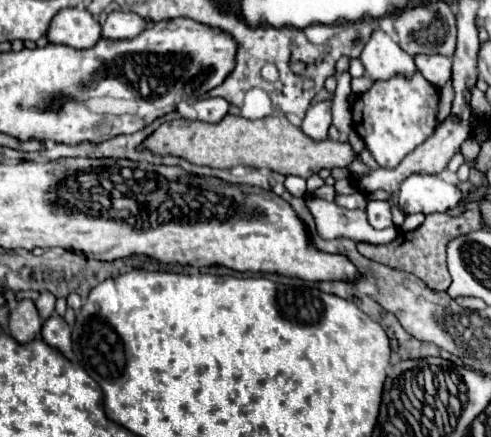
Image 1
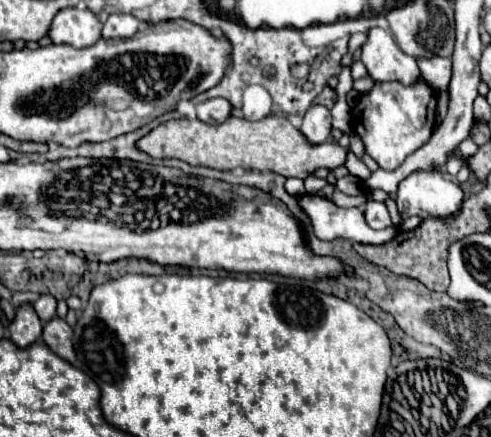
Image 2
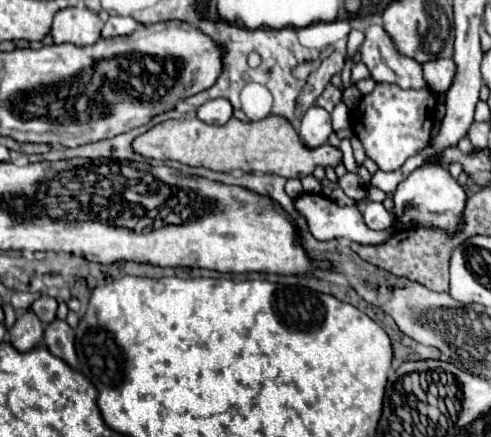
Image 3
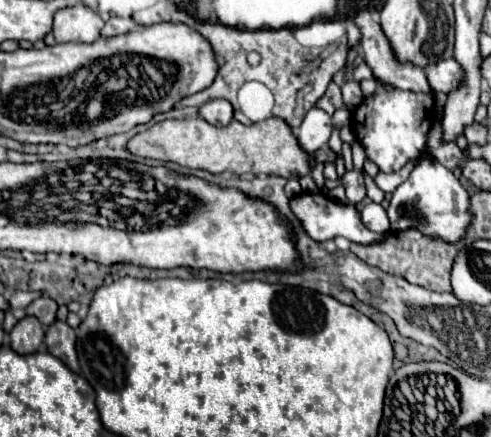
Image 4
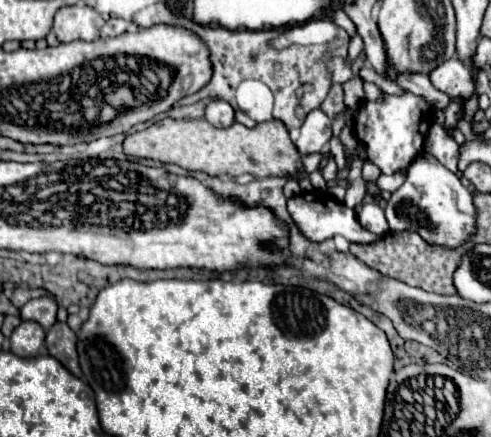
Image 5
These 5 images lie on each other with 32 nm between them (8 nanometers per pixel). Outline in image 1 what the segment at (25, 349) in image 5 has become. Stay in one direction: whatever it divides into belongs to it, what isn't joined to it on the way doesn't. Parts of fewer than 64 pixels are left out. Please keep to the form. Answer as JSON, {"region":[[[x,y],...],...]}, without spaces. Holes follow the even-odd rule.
{"region":[[[32,300],[16,302],[16,306],[12,308],[12,314],[10,314],[10,326],[8,326],[10,336],[18,344],[26,344],[26,342],[32,342],[34,338],[38,338],[40,330],[42,330],[42,320],[38,316],[34,302]]]}

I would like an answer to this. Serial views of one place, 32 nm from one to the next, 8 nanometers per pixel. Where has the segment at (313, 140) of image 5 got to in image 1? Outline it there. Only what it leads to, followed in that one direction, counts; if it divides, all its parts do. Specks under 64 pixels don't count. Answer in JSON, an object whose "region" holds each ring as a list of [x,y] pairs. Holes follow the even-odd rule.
{"region":[[[318,102],[312,104],[302,120],[302,132],[312,138],[314,142],[322,142],[328,138],[328,128],[332,124],[332,114],[330,114],[330,104],[328,102]]]}

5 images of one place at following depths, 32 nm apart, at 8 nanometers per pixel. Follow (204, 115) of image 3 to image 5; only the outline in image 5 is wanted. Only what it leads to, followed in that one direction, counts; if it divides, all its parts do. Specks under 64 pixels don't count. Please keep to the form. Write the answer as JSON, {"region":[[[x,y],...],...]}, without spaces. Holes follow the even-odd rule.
{"region":[[[214,100],[206,106],[204,118],[216,128],[228,128],[234,124],[234,108],[226,100]]]}

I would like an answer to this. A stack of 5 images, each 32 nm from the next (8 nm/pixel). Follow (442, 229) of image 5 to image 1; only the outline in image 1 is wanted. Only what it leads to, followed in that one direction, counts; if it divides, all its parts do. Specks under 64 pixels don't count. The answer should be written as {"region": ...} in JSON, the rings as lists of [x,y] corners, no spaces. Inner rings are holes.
{"region":[[[412,174],[400,184],[398,206],[404,214],[448,212],[462,202],[458,186],[444,182],[438,174]]]}

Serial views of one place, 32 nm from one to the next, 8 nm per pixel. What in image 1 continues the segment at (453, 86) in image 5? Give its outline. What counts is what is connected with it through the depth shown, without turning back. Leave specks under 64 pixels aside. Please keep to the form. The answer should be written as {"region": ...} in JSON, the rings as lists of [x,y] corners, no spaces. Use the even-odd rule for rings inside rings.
{"region":[[[414,56],[414,62],[420,74],[436,88],[444,88],[452,76],[452,60],[446,56]]]}

